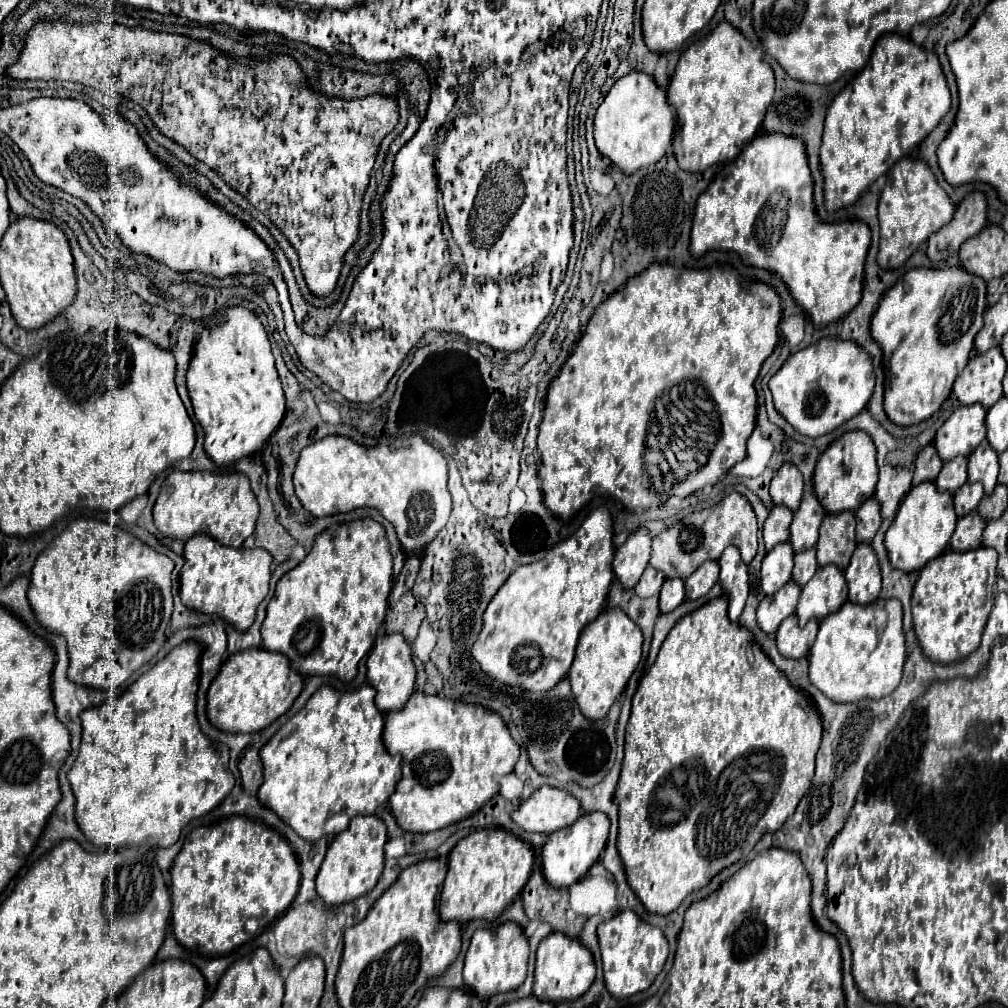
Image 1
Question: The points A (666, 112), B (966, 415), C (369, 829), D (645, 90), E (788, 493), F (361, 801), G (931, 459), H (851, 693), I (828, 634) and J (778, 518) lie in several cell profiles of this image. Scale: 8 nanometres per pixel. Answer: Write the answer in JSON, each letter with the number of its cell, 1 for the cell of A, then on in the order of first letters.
{"A":1,"B":2,"C":3,"D":1,"E":4,"F":5,"G":6,"H":7,"I":7,"J":8}

